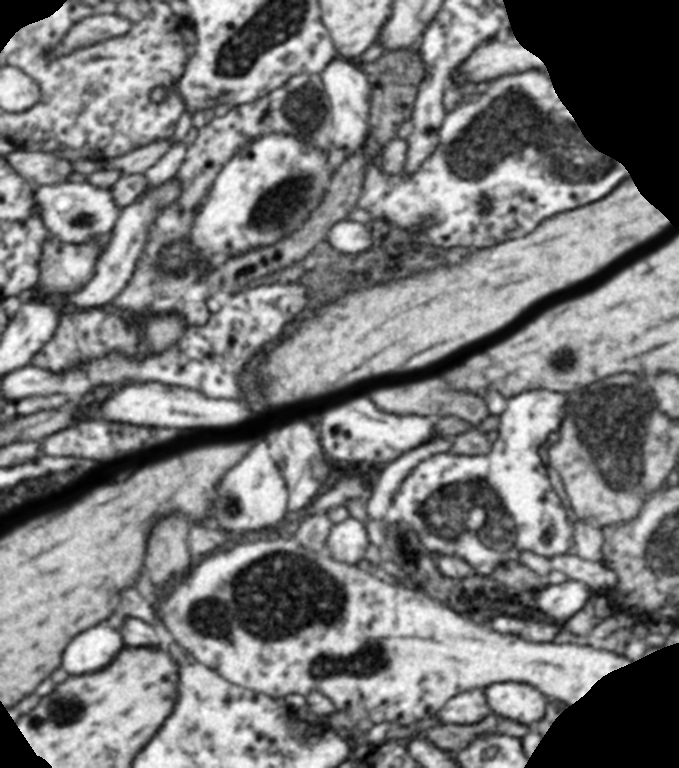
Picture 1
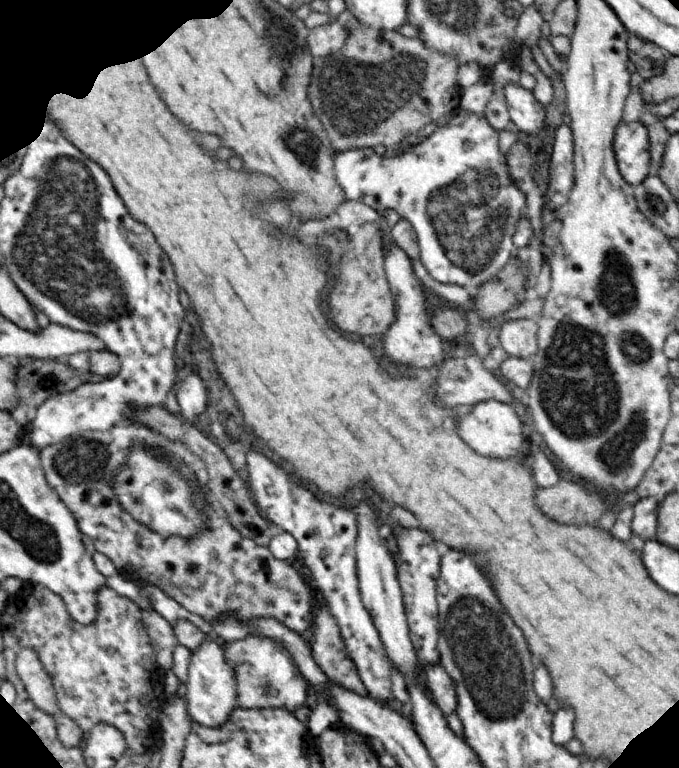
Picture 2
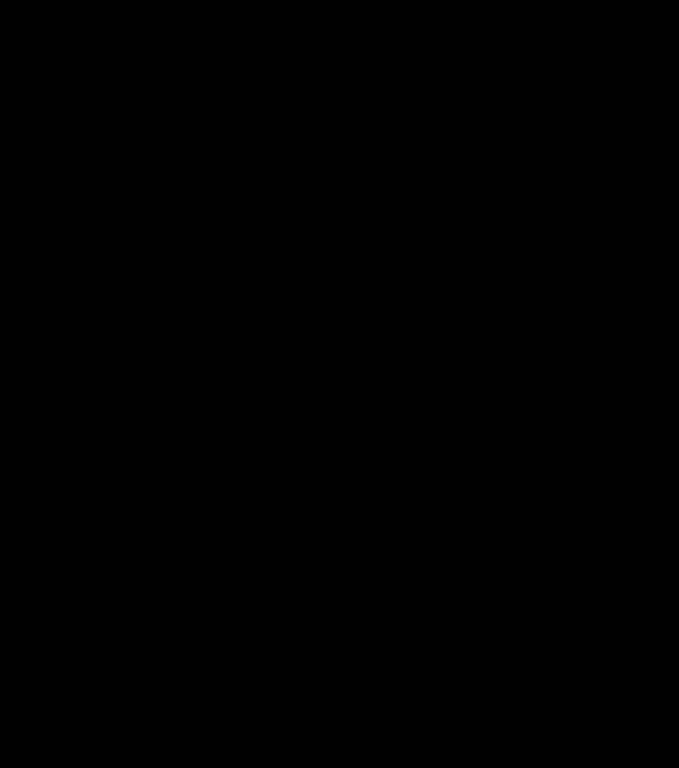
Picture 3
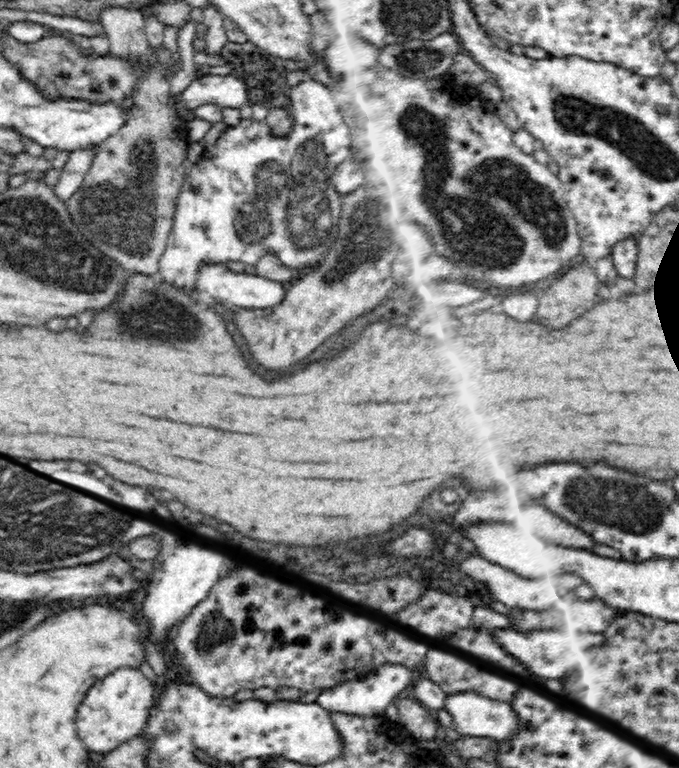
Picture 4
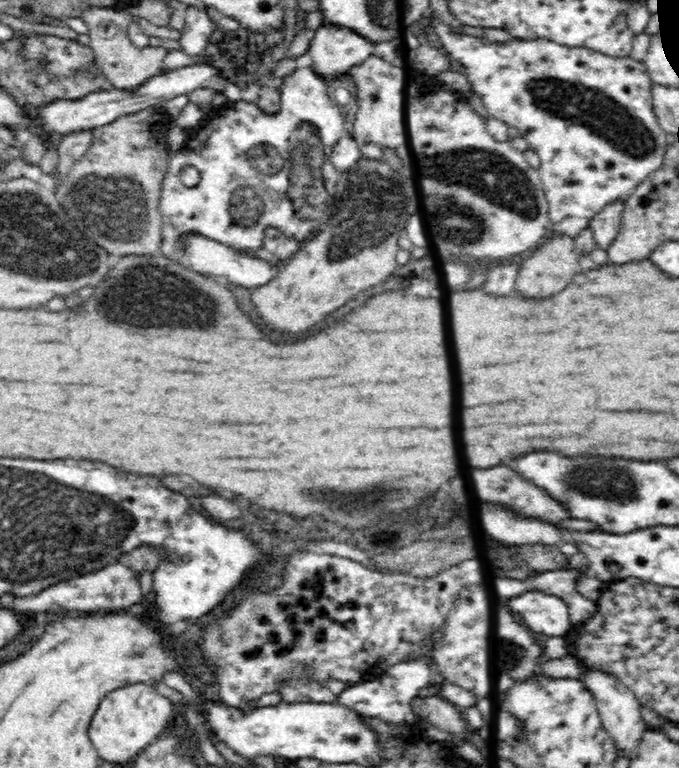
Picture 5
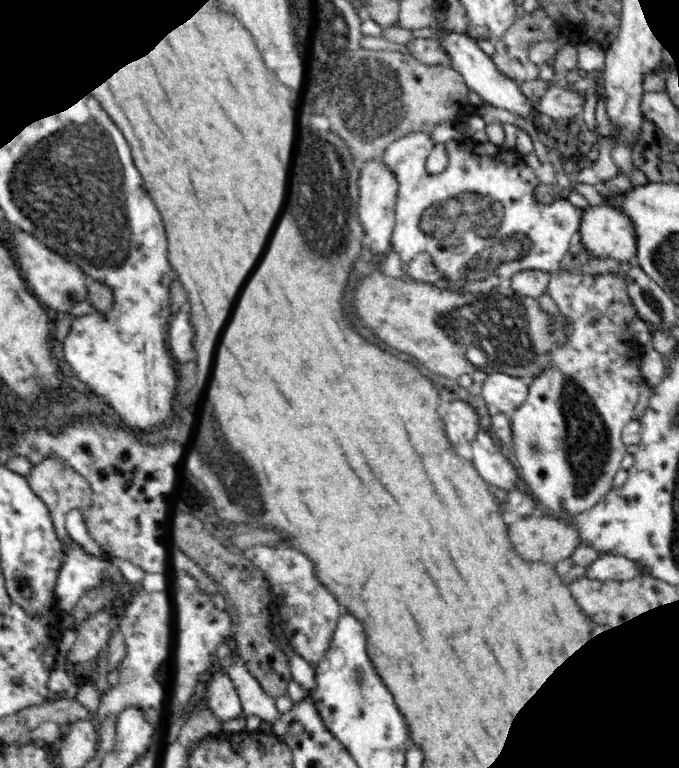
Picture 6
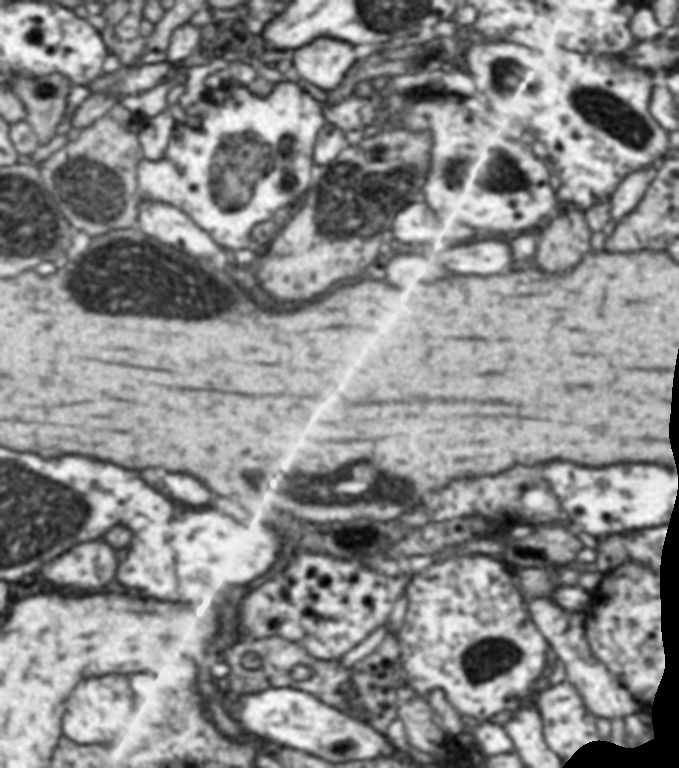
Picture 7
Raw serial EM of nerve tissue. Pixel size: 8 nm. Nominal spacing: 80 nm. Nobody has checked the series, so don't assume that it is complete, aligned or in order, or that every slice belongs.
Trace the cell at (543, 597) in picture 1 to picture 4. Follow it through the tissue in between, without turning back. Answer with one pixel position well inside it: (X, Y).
(228, 91)

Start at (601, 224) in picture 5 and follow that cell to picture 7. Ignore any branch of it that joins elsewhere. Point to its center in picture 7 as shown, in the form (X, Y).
(623, 201)

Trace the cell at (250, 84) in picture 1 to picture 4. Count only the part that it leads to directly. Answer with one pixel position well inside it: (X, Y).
(185, 719)

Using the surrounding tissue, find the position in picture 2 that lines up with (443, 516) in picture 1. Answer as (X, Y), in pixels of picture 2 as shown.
(474, 244)

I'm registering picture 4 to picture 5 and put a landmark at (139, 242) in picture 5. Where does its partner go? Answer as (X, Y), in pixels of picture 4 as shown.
(143, 257)

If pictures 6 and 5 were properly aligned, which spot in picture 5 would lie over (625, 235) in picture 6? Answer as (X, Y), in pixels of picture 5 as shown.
(346, 46)

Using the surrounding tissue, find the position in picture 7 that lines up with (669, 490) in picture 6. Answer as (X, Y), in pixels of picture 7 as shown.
(579, 120)

